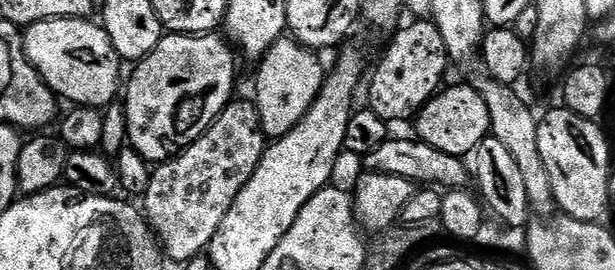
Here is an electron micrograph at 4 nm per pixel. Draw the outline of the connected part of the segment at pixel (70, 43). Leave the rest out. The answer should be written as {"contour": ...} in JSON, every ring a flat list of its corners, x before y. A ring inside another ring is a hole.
{"contour":[[88,18,82,20,40,20,36,24,27,25,23,29,24,49,28,55,28,61,40,71,40,76,50,85,57,97,64,99,65,96,66,99,72,100,68,102,76,106,104,110,117,99,118,93,121,91,120,67,122,67,122,61,116,55,104,27,99,23,91,24,92,22]]}

